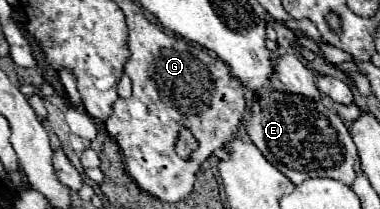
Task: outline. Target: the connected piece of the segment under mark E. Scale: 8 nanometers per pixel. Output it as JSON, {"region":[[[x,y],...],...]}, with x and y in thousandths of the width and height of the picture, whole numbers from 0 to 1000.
{"region":[[[697,435],[687,474],[666,483],[645,608],[697,761],[776,885],[813,847],[871,847],[908,885],[924,885],[934,856],[934,789],[945,770],[934,684],[892,550],[855,522],[845,483],[739,435]]]}

